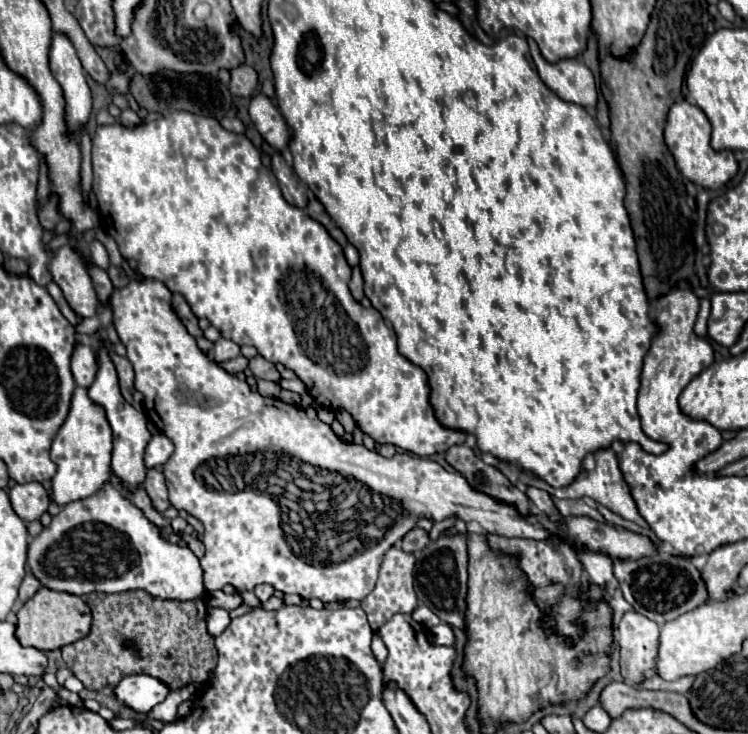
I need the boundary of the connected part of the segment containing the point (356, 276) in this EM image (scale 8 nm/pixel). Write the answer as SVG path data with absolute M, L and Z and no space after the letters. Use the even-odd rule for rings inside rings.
M352 267L352 279L350 279L350 293L356 301L362 301L364 297L364 291L362 291L362 273L360 273L360 267Z

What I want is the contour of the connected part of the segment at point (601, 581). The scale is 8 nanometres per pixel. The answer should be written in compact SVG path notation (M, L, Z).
M580 551L580 561L586 569L588 579L596 585L608 585L612 581L612 561L604 553Z

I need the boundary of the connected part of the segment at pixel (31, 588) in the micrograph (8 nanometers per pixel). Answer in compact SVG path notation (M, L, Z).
M28 573L28 575L24 577L24 581L22 581L22 585L20 585L18 601L20 601L20 603L26 603L38 589L40 589L40 581L38 581L32 573Z

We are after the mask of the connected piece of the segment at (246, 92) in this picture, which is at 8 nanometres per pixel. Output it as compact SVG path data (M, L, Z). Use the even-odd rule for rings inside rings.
M238 65L230 71L230 93L236 97L250 97L258 87L258 75L250 65Z

